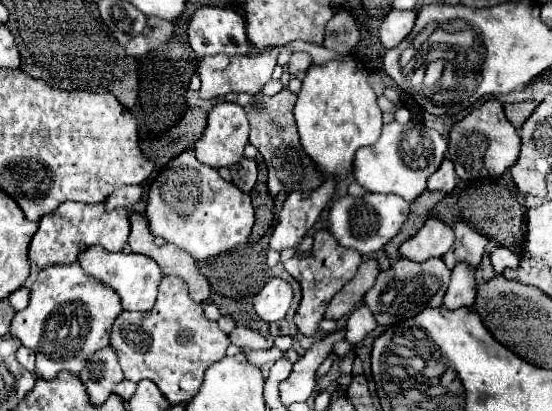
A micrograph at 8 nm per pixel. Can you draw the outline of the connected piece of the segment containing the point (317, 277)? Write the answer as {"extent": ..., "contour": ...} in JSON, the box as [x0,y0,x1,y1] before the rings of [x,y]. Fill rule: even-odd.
{"extent":[286,230,362,336],"contour":[[[316,230],[314,232],[314,256],[316,262],[286,262],[286,270],[292,278],[296,278],[302,286],[302,302],[294,314],[294,324],[302,336],[316,336],[318,324],[324,320],[324,312],[328,302],[340,288],[350,282],[362,264],[362,256],[356,250],[340,246],[340,242],[332,236],[330,230]]]}

